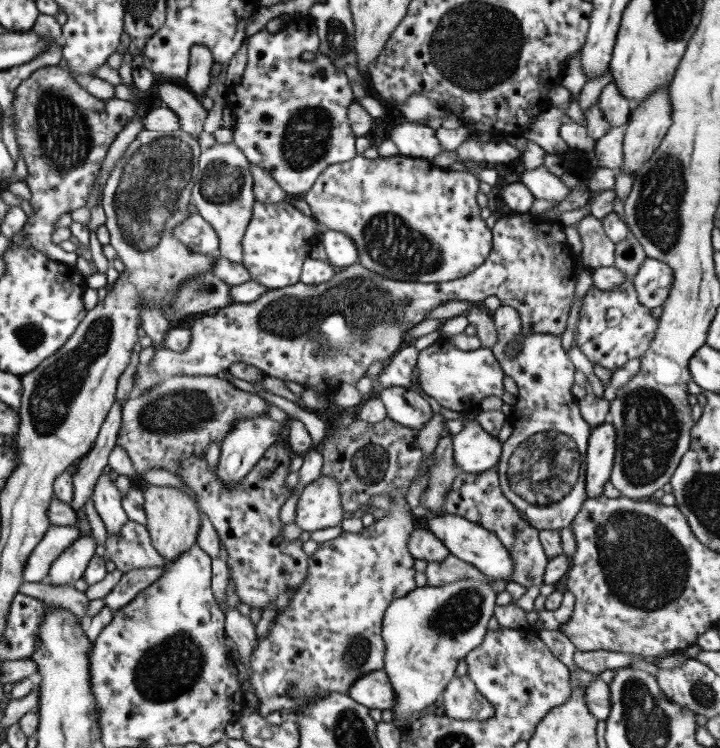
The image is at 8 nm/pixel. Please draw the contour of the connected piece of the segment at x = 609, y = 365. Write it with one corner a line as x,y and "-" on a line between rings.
626,280
619,284
614,290
600,290
596,287
590,288
583,296
579,321
577,322
577,346
588,357
592,364
604,366
606,370
614,372
622,368
626,362
633,358
640,358
650,346
655,337
659,319
652,317
651,309
640,304
635,286
632,280

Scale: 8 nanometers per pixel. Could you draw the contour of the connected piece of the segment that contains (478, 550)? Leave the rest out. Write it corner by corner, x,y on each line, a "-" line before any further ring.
446,512
442,515
430,517
423,521
424,526
448,548
454,556
460,560
475,566
481,573
494,580
502,579
510,582
509,576
513,571
513,560
506,547
500,543
494,533
485,530
478,524
474,524
461,516
451,515

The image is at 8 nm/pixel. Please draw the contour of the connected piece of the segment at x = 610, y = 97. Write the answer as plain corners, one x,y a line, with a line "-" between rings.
613,82
608,83
601,90
597,105
611,128
627,124
632,113
631,103
624,98
623,94
620,94

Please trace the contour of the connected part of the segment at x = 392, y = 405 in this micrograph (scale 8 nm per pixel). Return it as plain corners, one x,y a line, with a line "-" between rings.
408,387
384,388
379,398
386,408
387,418
412,430
420,431
434,416
430,404

